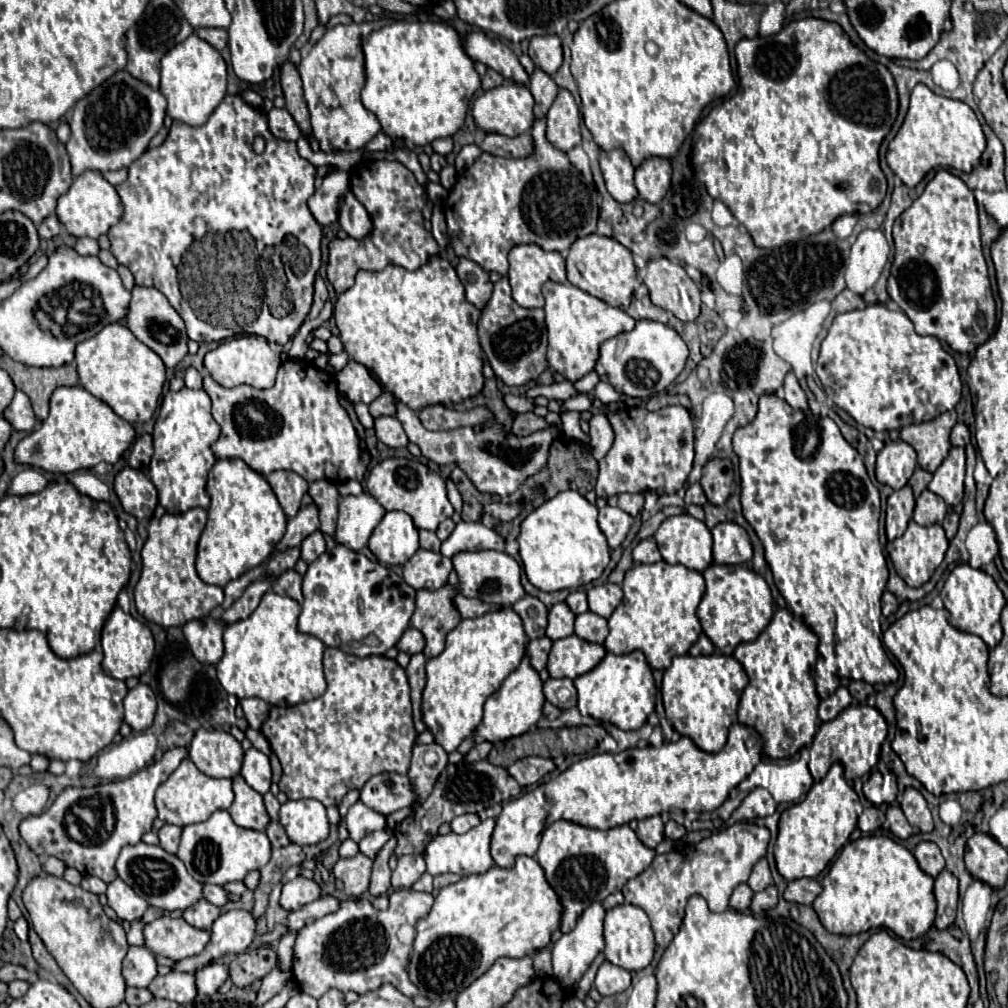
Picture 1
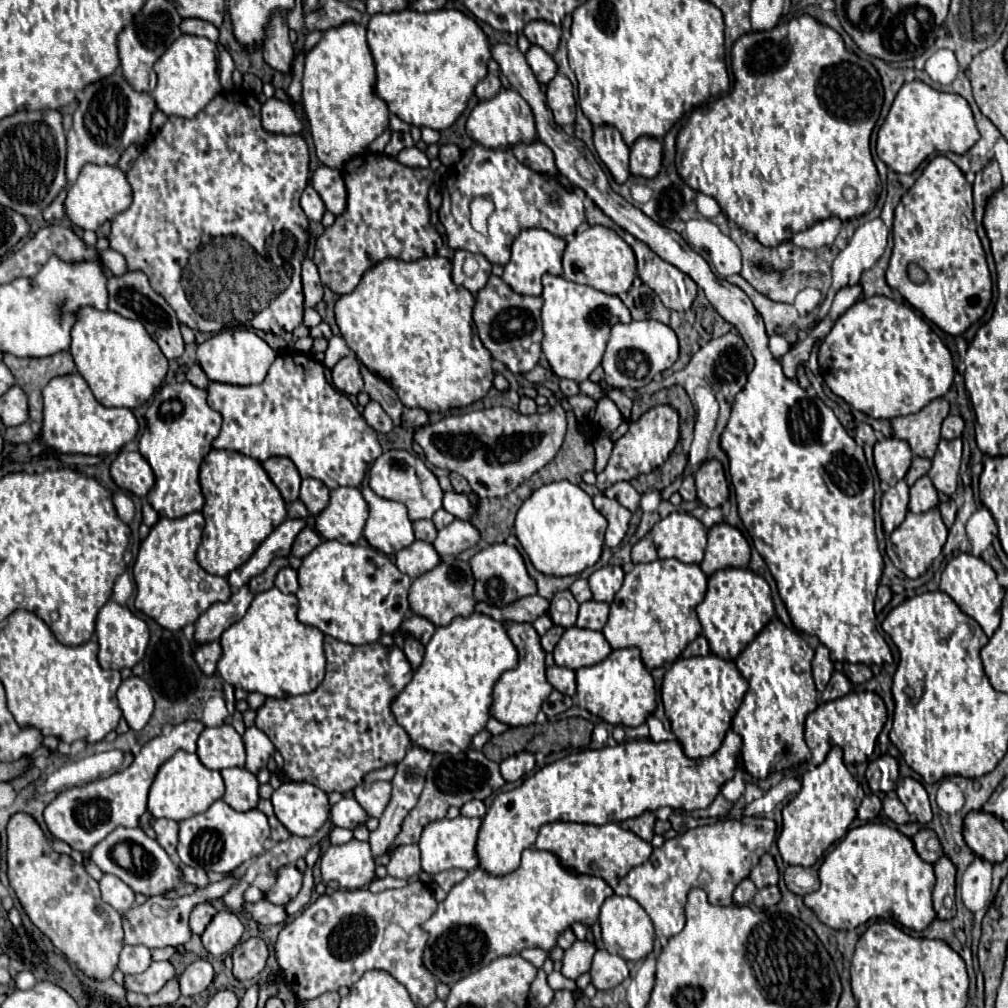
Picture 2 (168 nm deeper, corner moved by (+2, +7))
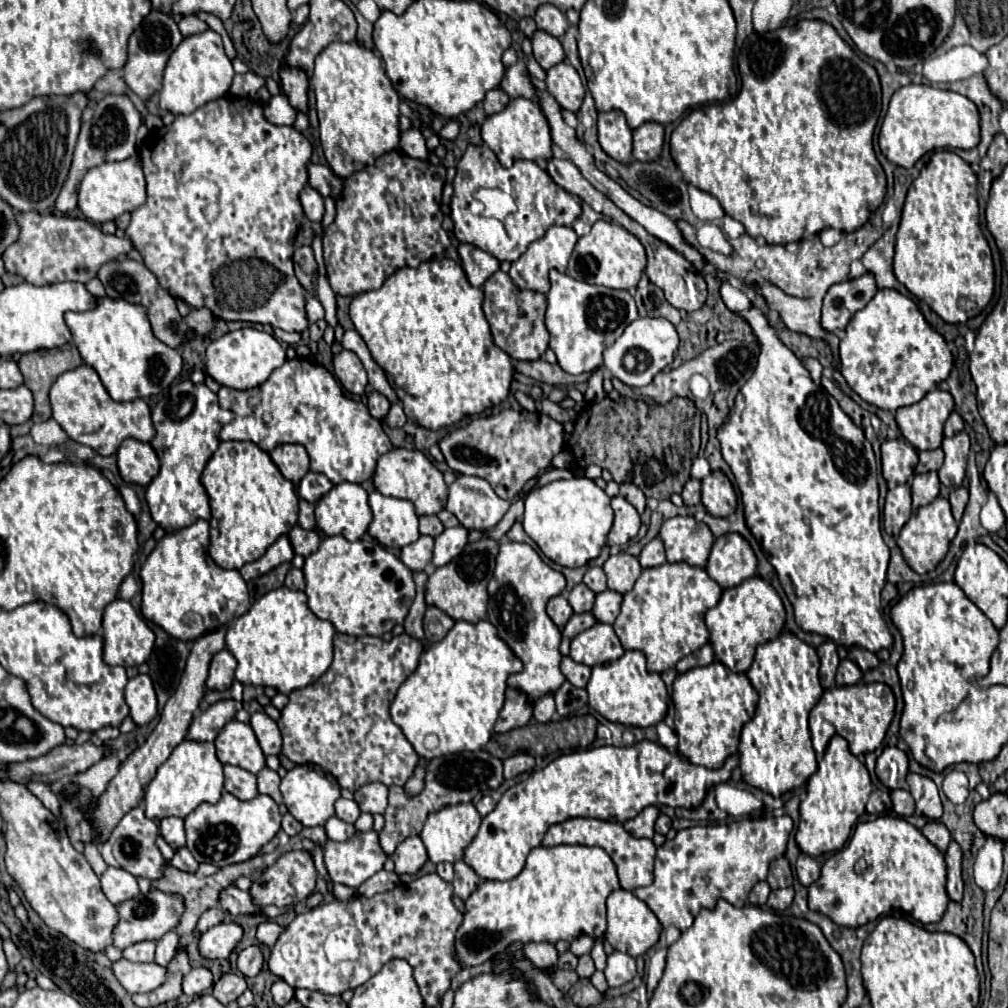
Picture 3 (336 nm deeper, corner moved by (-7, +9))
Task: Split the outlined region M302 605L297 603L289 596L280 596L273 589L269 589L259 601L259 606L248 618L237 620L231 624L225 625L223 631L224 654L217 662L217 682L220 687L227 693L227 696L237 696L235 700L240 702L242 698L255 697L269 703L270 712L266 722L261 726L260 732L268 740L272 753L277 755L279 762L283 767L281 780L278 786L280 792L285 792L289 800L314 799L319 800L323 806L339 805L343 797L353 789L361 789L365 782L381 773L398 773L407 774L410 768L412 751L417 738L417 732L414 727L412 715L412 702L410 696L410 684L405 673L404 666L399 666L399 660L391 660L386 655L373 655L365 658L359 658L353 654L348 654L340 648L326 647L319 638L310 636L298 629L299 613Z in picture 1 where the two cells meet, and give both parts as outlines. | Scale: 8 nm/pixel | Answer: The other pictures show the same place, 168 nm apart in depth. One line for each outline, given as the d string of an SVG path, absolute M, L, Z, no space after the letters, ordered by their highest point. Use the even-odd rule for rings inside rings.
M269 589L259 601L259 606L248 618L237 620L225 625L223 631L224 654L217 662L217 682L227 693L227 696L237 696L235 700L240 702L242 698L255 697L269 703L270 706L295 706L303 702L310 702L319 698L327 689L324 678L323 655L325 644L298 629L299 613L302 605L289 596L280 596L273 589Z
M326 647L323 655L324 666L324 678L327 683L327 689L324 694L319 698L314 698L310 702L303 702L295 706L271 706L269 717L266 722L261 726L260 732L263 733L265 739L268 740L272 753L277 755L279 762L283 767L281 780L279 780L278 786L280 792L285 792L289 800L302 800L302 799L314 799L319 800L323 806L333 806L333 804L339 805L343 797L353 789L361 789L365 782L381 773L398 773L407 774L410 768L410 762L412 757L412 751L415 745L415 739L417 738L417 732L414 727L413 715L412 715L412 702L410 696L410 684L407 679L407 673L405 673L404 666L399 666L399 660L391 660L386 655L373 655L365 658L359 658L353 654L348 654L340 648Z

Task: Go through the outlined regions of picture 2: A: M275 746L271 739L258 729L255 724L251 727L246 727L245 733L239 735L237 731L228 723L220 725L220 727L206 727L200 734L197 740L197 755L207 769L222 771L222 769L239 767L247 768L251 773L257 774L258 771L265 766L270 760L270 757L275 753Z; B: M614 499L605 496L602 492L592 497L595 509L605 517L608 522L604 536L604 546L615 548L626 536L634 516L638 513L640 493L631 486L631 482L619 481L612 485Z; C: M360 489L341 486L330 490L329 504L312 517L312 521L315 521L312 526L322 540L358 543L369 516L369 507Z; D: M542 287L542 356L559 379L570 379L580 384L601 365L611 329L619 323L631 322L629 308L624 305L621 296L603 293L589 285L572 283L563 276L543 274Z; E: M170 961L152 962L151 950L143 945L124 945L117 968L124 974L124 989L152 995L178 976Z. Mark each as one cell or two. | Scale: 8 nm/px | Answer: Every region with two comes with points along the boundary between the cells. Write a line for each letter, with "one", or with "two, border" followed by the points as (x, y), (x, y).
A: two, border (242, 736), (245, 751), (245, 767)
B: two, border (614, 499), (624, 506), (634, 515)
C: one
D: one
E: two, border (152, 962), (141, 972), (124, 975)

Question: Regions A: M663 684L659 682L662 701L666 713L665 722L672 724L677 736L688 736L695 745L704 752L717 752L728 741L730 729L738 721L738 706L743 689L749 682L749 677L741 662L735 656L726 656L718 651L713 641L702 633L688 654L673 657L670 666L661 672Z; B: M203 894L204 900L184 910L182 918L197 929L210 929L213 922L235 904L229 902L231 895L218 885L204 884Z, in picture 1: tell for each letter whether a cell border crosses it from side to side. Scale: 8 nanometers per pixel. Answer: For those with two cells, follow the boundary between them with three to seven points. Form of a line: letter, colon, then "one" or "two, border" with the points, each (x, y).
A: two, border (717, 651), (706, 655), (688, 654)
B: two, border (204, 899), (217, 906), (225, 905), (229, 902)

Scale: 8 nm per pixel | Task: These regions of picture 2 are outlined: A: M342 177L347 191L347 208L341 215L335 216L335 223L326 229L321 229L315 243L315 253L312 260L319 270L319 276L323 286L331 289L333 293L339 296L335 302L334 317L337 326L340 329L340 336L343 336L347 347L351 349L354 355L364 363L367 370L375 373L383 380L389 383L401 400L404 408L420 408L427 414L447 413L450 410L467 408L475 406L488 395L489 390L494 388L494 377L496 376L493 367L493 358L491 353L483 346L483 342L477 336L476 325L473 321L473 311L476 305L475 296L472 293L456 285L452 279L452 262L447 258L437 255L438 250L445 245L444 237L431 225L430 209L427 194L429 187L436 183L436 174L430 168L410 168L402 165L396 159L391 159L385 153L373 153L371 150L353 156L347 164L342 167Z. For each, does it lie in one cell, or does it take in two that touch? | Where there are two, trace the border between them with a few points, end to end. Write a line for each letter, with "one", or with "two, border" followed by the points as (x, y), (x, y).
A: two, border (436, 255), (407, 261), (402, 258), (384, 258), (375, 263), (350, 292), (339, 296)

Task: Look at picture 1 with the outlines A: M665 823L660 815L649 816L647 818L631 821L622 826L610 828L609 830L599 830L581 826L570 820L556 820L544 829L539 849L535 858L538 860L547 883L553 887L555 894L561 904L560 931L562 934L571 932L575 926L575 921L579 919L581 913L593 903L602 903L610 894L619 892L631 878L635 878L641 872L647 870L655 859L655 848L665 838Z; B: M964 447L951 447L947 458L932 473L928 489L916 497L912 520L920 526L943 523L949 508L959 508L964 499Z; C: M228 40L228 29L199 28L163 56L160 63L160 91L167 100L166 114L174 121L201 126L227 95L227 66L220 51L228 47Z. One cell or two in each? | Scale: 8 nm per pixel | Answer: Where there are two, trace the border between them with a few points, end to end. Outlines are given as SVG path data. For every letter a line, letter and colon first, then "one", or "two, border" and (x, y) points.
A: two, border (630, 823), (629, 826), (636, 835), (648, 847), (654, 849)
B: two, border (928, 488), (936, 493), (949, 507)
C: two, border (193, 33), (207, 41), (220, 50)

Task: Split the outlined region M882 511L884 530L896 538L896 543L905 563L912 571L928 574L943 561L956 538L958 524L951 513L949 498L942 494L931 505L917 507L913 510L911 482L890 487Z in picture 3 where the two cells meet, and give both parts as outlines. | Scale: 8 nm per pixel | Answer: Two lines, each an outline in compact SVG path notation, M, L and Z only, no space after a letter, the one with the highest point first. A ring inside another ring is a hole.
M911 482L890 487L882 511L884 530L897 538L913 512Z
M942 494L932 501L931 505L917 507L913 510L910 519L900 530L896 543L905 563L912 571L920 575L928 574L946 557L946 553L951 548L951 542L956 538L957 530L958 524L952 516L949 498Z

